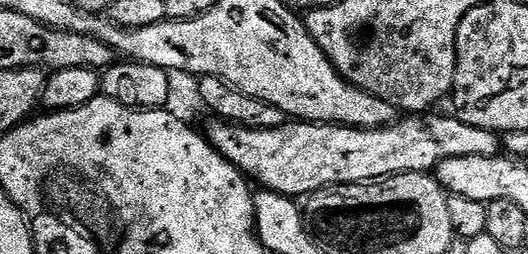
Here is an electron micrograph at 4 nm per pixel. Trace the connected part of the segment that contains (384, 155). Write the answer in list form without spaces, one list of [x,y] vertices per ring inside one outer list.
[[[421,114],[416,118],[401,118],[388,128],[346,128],[332,122],[286,122],[283,126],[275,126],[271,130],[245,128],[241,124],[230,124],[227,120],[213,118],[210,119],[207,139],[222,158],[234,164],[250,181],[258,180],[262,189],[290,198],[305,198],[321,188],[331,188],[335,184],[361,184],[365,180],[378,180],[404,172],[432,173],[437,165],[447,158],[496,156],[502,151],[502,137],[492,128],[467,126],[467,122],[452,114],[433,115]]]

